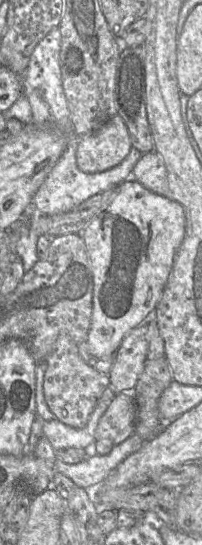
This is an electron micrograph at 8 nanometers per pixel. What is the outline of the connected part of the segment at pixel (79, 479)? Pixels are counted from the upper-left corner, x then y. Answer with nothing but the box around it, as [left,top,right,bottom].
[54,434,145,489]

